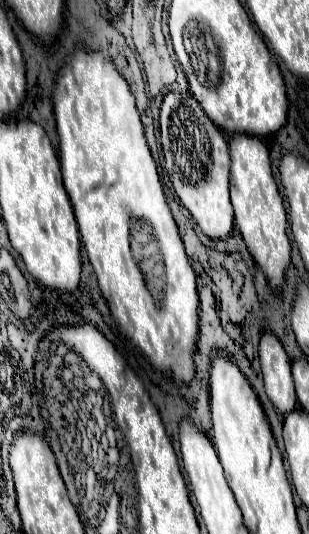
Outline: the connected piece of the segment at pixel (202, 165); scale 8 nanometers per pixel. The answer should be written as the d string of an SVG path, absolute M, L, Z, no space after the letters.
M168 93L164 97L160 107L160 143L164 153L164 169L170 173L170 181L180 203L190 211L204 235L210 239L226 239L234 225L234 211L228 195L228 145L190 93Z

